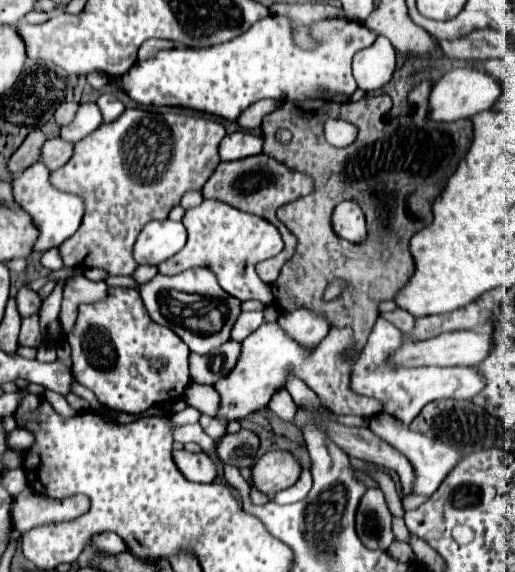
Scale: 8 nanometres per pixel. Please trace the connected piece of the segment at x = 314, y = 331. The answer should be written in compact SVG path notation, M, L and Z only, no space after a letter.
M297 308L293 312L281 314L277 322L281 328L285 328L285 332L289 332L289 336L293 336L293 340L297 338L297 342L307 350L315 348L317 342L323 340L329 332L329 322L323 318L323 314L309 308Z

